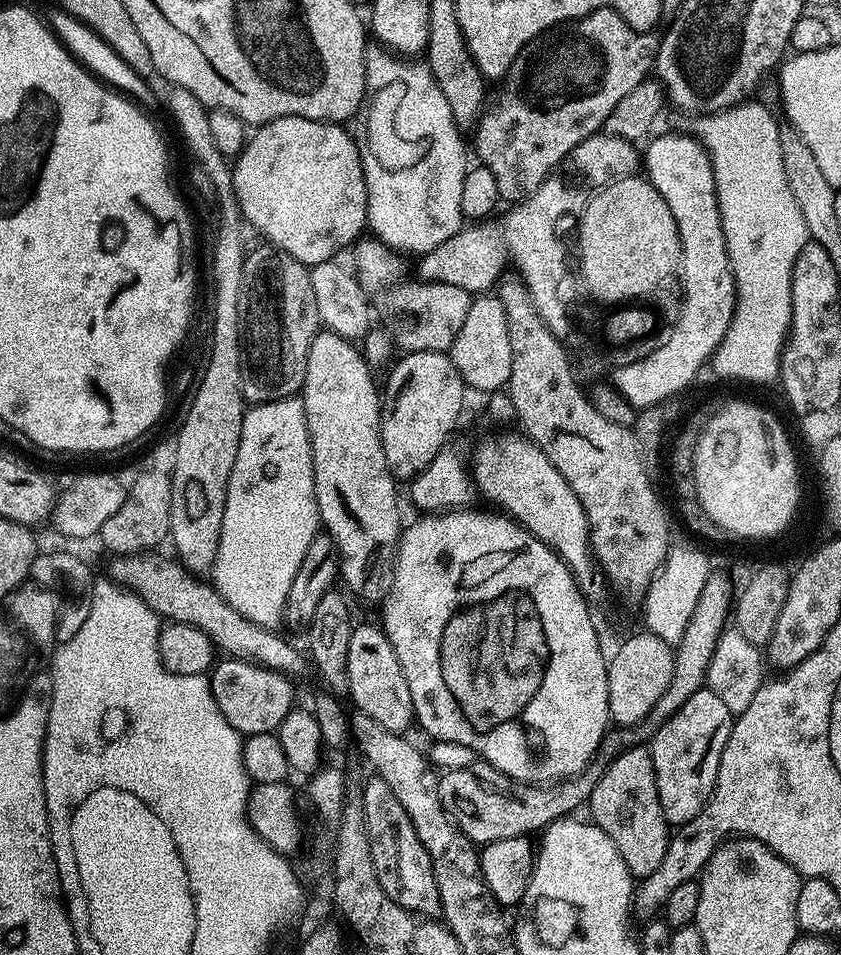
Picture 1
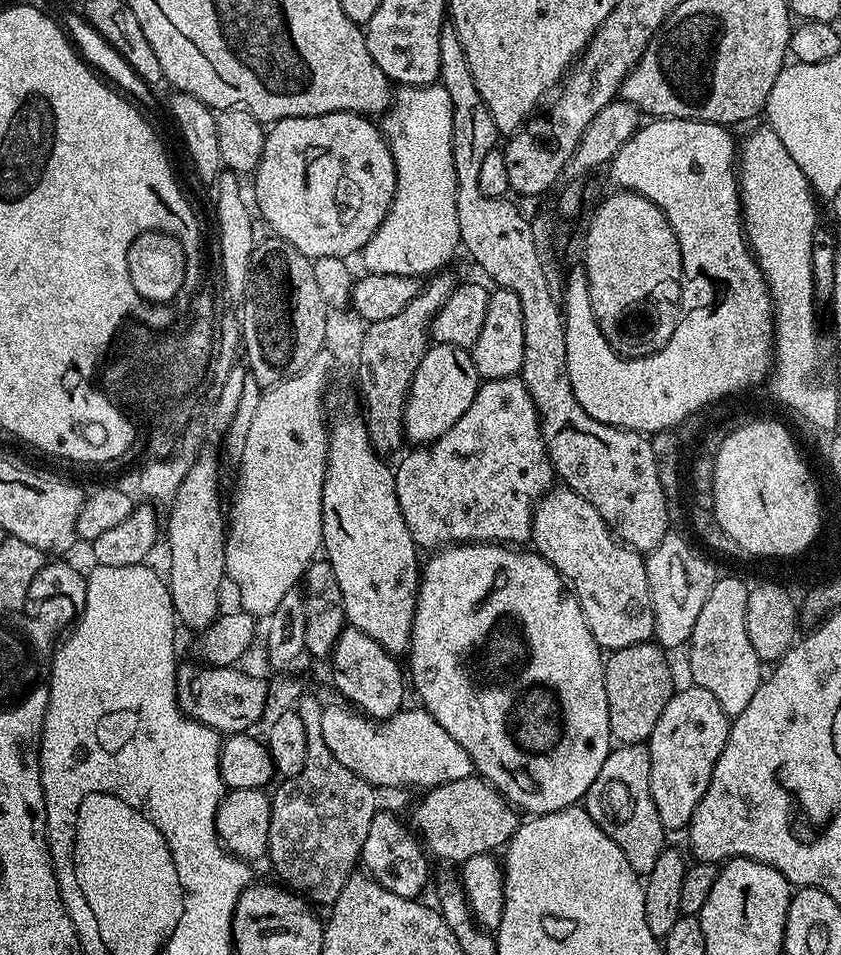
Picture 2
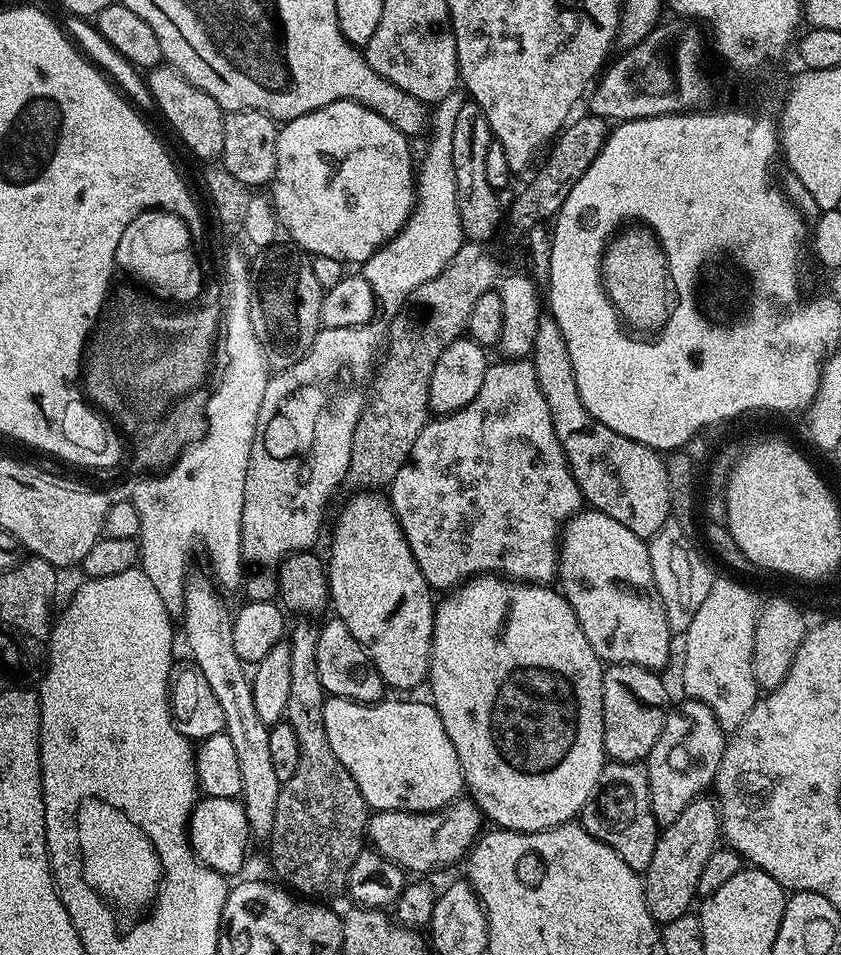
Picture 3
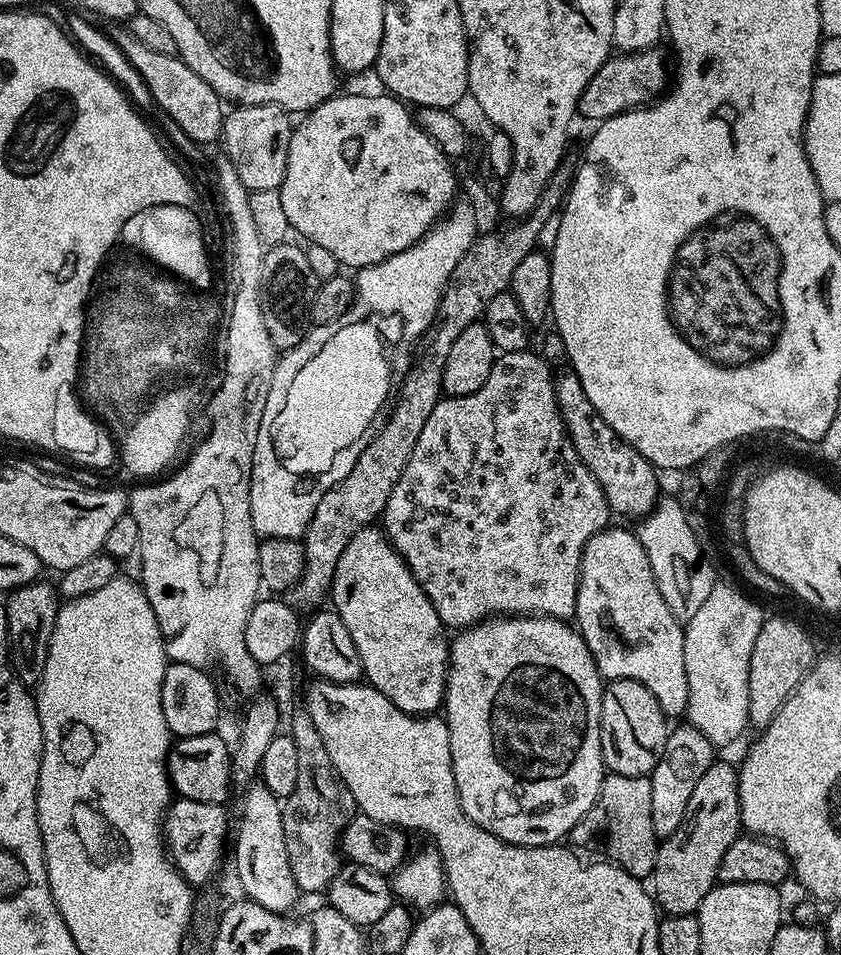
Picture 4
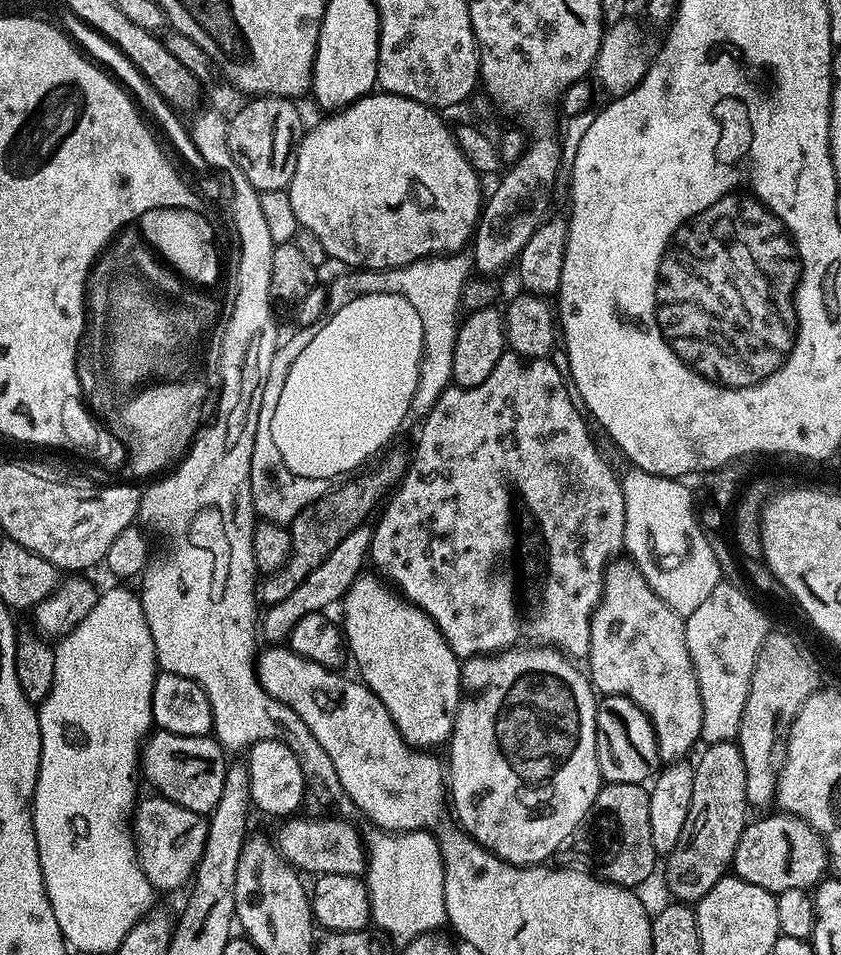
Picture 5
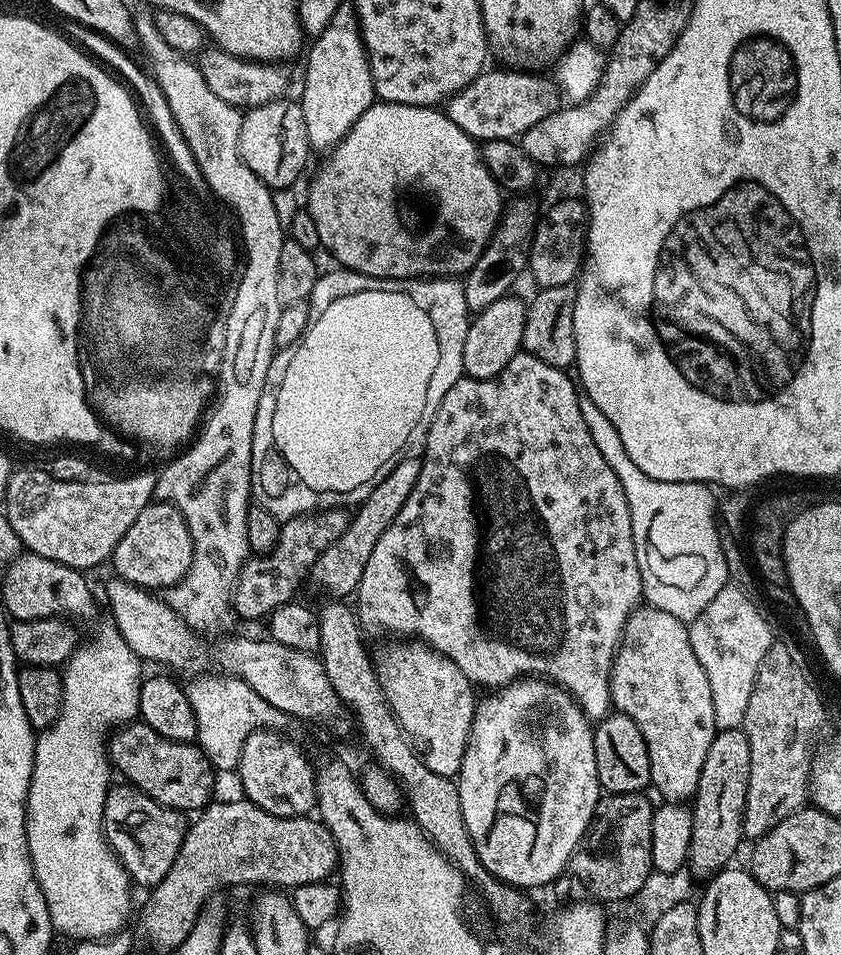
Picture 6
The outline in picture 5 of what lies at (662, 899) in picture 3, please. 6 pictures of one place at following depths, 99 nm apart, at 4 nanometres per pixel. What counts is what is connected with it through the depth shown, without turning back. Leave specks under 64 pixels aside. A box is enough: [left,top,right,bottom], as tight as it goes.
[666,740,750,902]

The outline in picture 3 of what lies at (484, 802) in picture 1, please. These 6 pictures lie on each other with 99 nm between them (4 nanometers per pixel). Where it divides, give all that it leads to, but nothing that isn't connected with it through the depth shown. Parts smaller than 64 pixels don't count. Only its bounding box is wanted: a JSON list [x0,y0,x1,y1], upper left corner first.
[366,798,481,874]

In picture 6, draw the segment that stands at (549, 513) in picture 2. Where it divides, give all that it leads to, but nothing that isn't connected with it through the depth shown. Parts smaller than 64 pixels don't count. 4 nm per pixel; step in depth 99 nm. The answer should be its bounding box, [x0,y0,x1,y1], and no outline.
[610,606,718,802]

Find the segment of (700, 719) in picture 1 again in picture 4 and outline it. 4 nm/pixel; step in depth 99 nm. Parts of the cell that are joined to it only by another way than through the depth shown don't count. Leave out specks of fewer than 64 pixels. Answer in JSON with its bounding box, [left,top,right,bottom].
[650,726,714,838]

